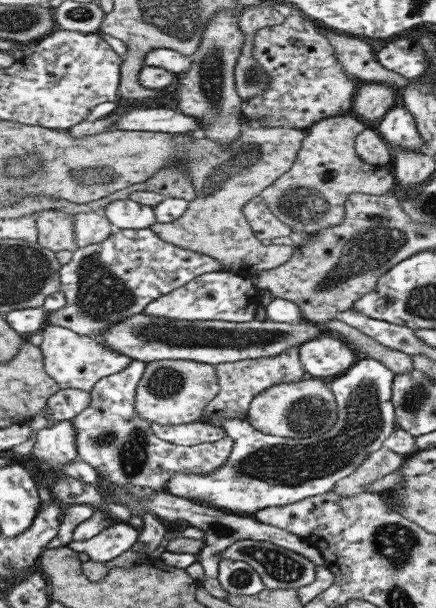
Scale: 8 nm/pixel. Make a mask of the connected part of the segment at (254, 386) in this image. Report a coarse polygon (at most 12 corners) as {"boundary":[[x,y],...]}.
{"boundary":[[298,346],[215,365],[200,421],[247,420],[252,399],[308,377]]}

